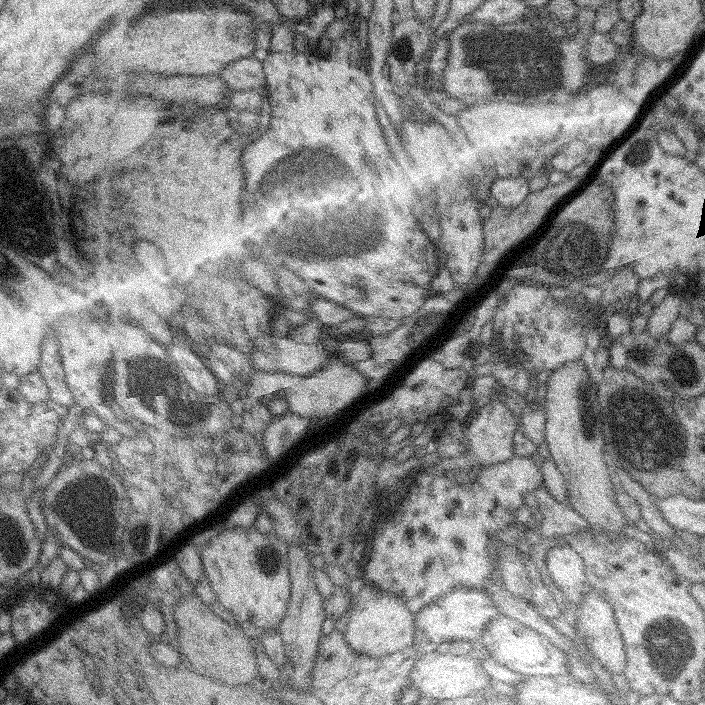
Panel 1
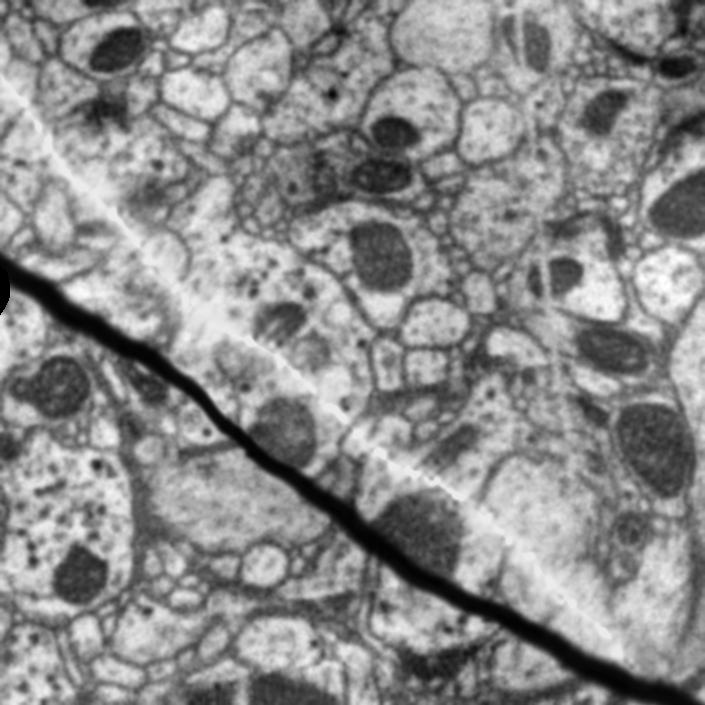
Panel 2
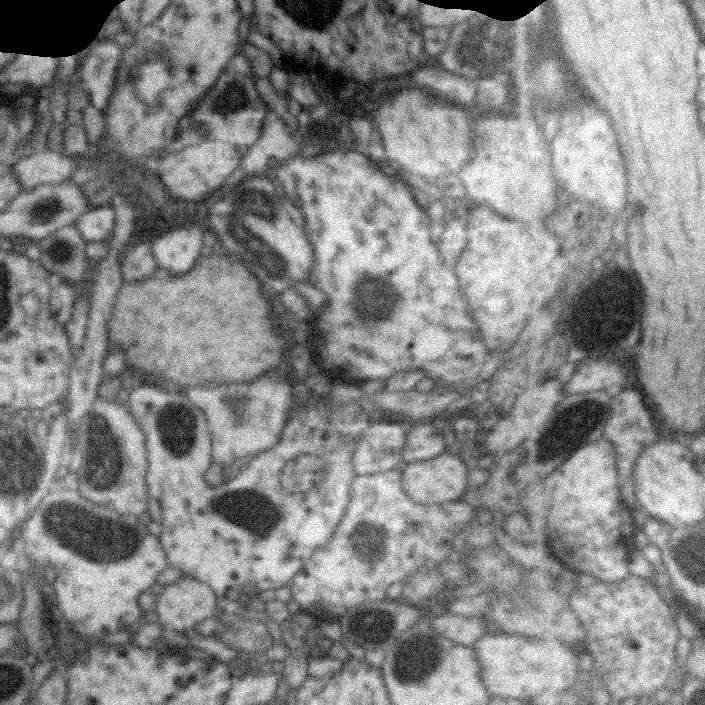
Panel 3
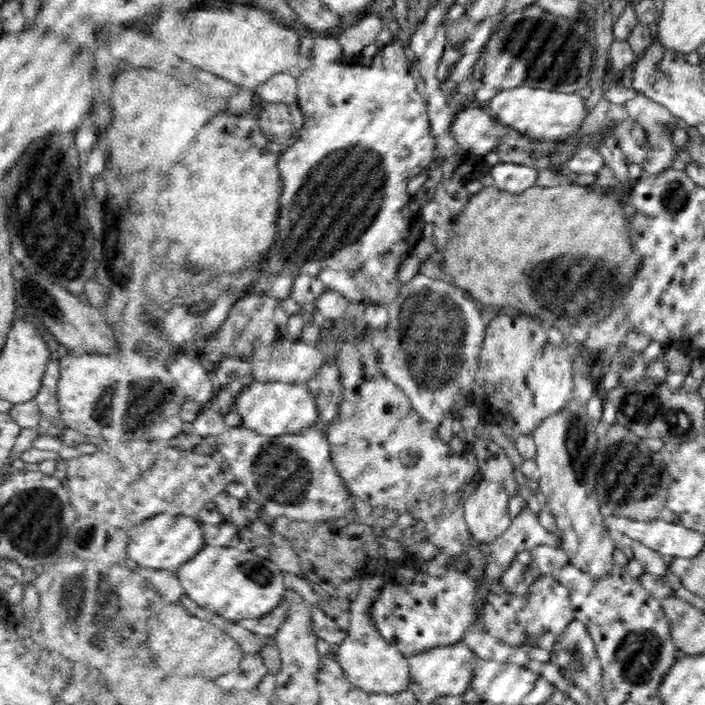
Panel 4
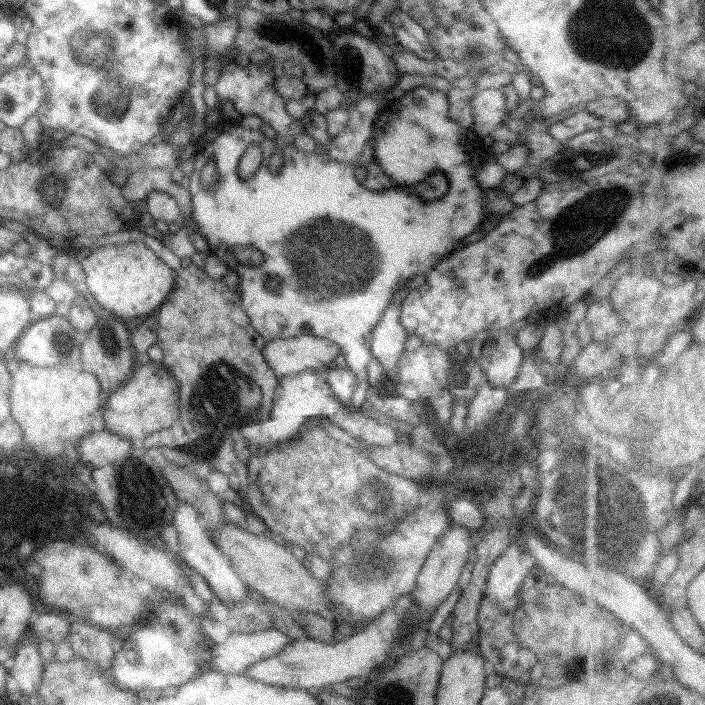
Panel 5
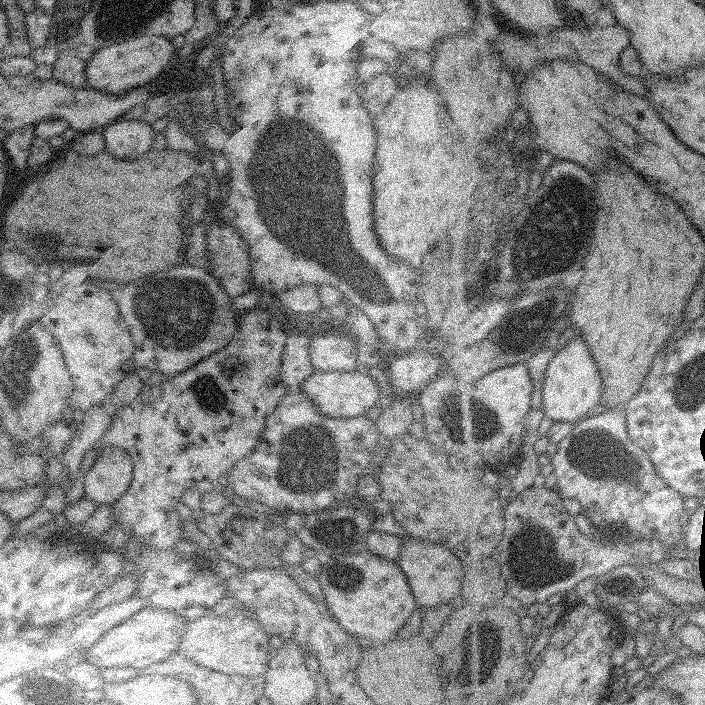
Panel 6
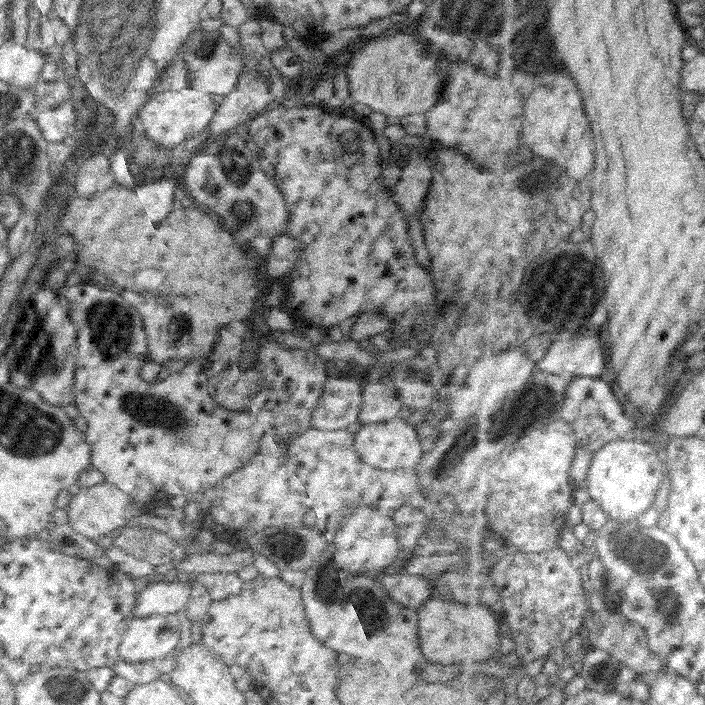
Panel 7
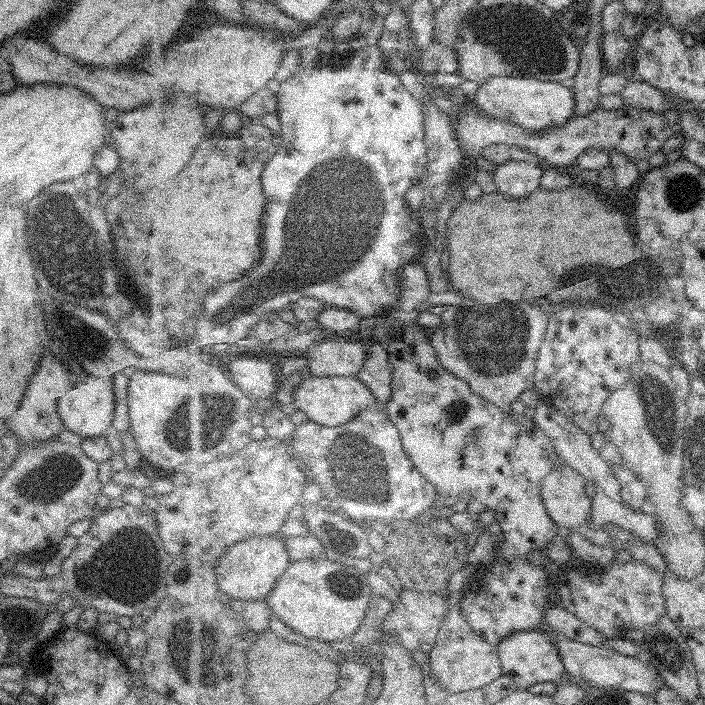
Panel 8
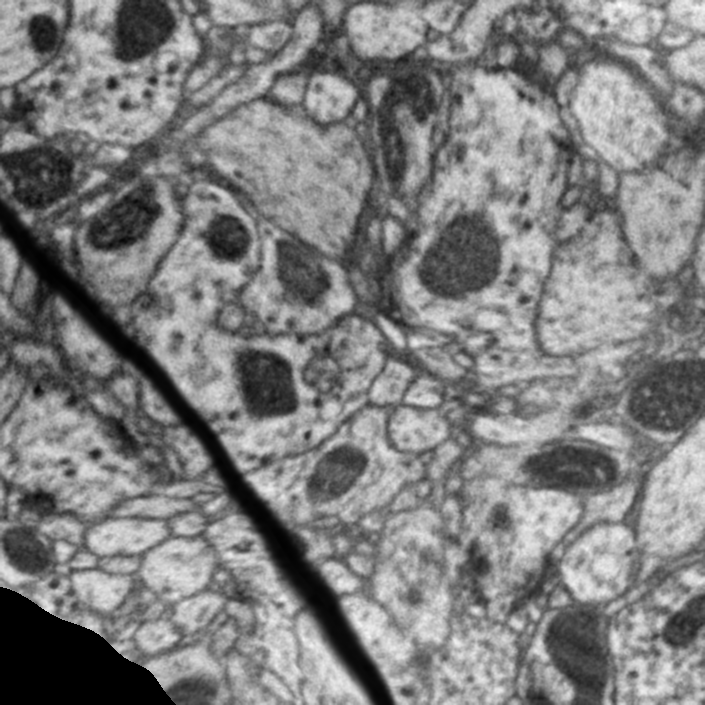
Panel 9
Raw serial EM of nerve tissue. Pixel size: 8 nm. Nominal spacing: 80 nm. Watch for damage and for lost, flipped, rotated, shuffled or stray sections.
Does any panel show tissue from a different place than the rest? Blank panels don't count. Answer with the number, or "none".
5

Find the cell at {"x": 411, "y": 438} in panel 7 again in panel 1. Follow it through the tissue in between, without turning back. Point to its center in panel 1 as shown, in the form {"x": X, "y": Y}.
{"x": 318, "y": 389}

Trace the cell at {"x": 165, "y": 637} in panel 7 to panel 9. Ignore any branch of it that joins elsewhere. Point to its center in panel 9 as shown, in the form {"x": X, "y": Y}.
{"x": 125, "y": 536}

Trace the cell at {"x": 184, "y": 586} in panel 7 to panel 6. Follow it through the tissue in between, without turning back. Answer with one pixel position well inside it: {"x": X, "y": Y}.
{"x": 10, "y": 658}

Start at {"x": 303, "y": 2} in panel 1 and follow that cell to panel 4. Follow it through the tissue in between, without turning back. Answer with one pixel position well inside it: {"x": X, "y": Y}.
{"x": 314, "y": 13}

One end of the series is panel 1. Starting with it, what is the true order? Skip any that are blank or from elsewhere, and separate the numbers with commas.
1, 4, 8, 6, 2, 9, 3, 7

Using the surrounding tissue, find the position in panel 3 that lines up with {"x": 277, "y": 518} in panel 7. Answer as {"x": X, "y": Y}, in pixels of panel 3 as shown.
{"x": 359, "y": 598}

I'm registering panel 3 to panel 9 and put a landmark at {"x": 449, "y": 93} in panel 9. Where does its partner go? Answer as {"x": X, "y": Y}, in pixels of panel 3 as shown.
{"x": 279, "y": 188}

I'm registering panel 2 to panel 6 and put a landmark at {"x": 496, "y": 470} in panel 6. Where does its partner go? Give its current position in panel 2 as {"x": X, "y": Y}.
{"x": 569, "y": 223}

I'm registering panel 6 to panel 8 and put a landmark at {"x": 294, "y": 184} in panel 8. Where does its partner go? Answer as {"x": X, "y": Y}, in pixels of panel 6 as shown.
{"x": 332, "y": 146}

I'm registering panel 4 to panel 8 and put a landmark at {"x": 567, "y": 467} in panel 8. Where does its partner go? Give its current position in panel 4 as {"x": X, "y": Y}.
{"x": 490, "y": 489}

